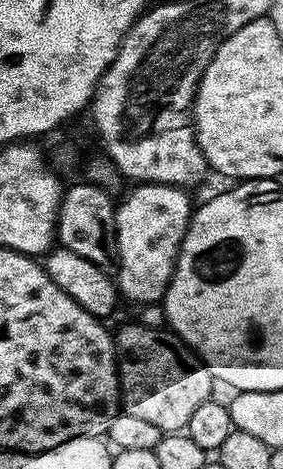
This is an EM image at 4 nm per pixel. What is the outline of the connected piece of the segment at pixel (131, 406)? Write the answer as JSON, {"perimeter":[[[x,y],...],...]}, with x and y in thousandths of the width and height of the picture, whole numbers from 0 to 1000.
{"perimeter":[[[498,689],[445,693],[410,710],[424,864],[435,878],[516,902],[548,904],[583,925],[647,921],[678,878],[753,849],[763,808],[724,772],[625,710],[597,699],[541,701]]]}

